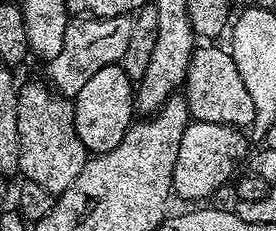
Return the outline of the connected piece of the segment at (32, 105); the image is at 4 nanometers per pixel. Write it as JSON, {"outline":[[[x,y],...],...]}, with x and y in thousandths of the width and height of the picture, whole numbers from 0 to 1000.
{"outline":[[[105,355],[94,372],[87,359],[62,398],[76,645],[69,740],[87,771],[127,779],[127,797],[203,848],[272,797],[272,762],[286,762],[308,723],[315,654],[275,567],[268,446],[210,407],[188,368],[152,355]]]}

